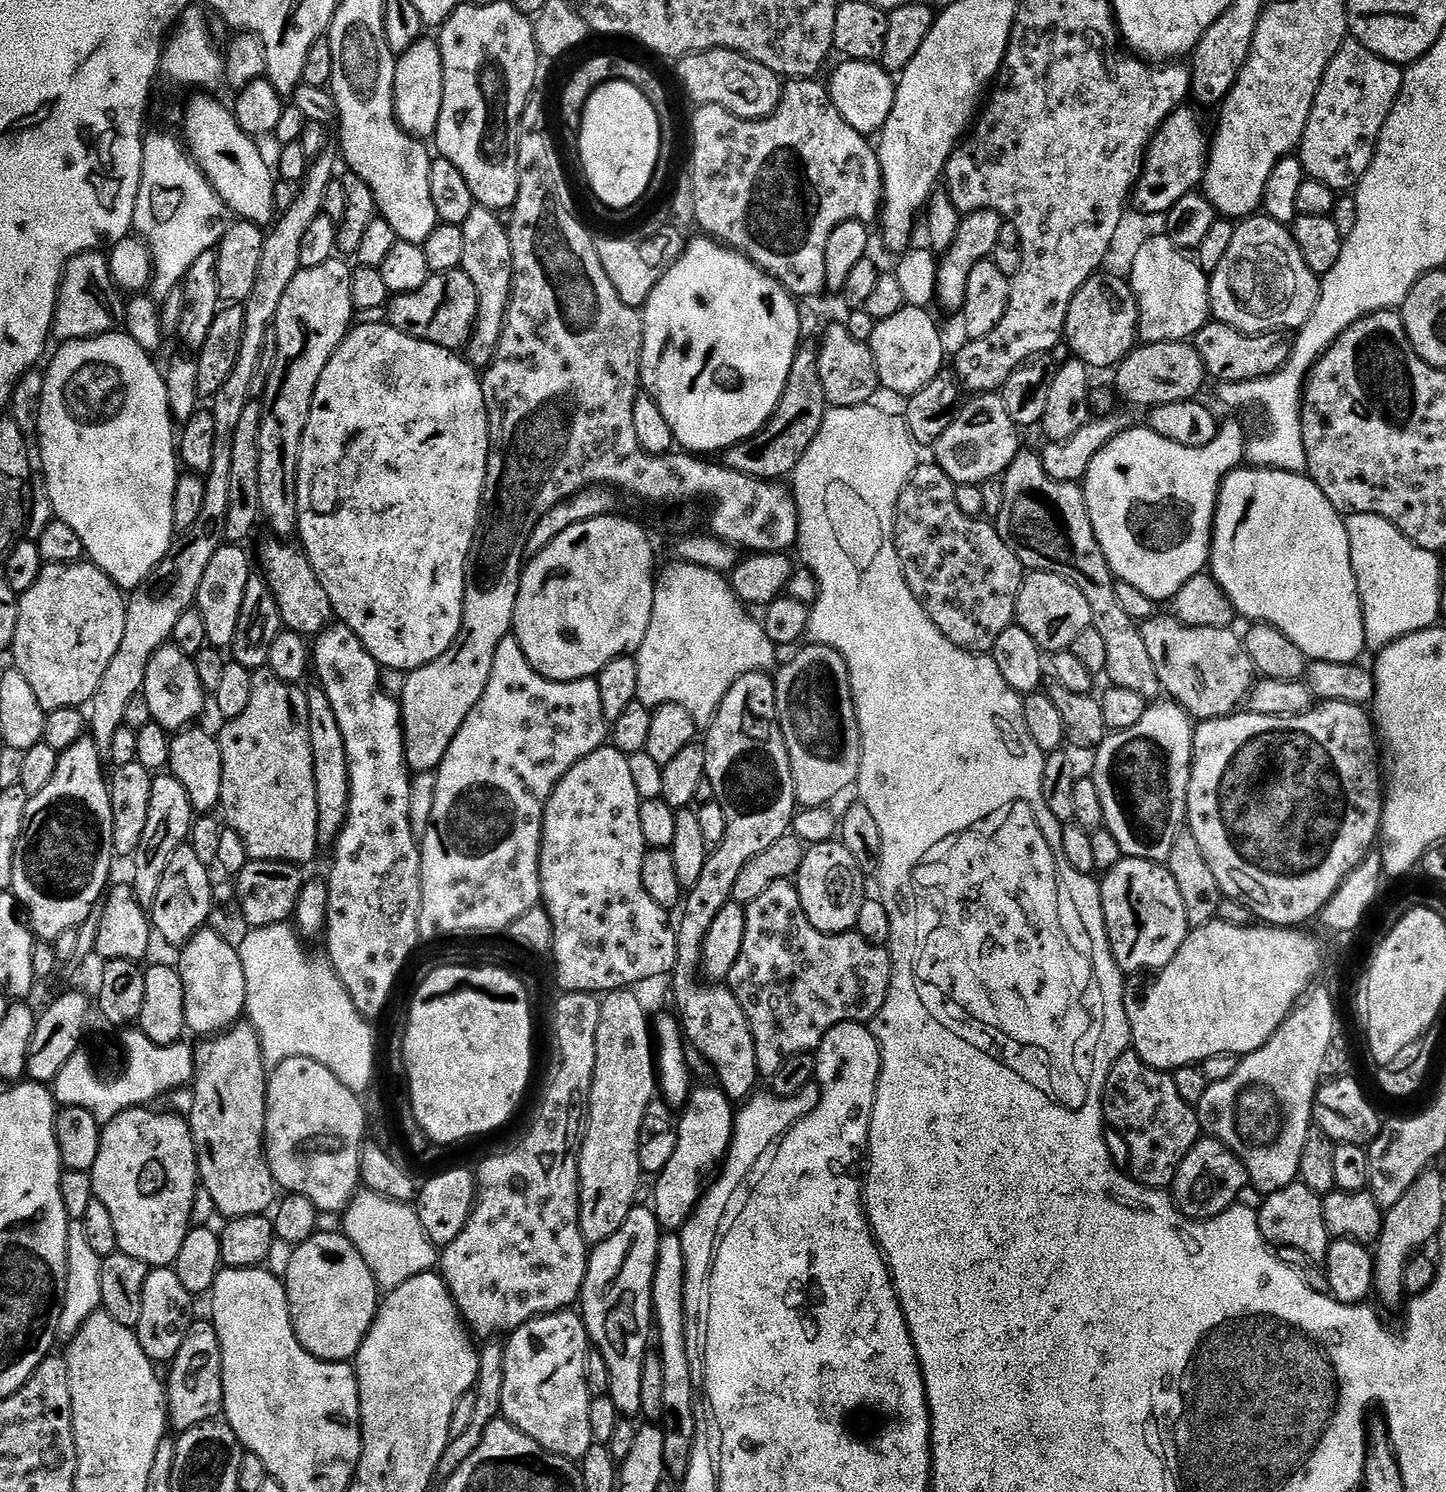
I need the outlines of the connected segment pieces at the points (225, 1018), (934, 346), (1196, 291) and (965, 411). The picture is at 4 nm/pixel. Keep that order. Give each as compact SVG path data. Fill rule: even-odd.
M201 930L189 938L183 945L178 963L178 971L184 987L184 1026L189 1033L193 1032L196 1038L211 1038L217 1032L224 1032L237 1023L245 1015L244 1007L244 975L242 962L237 949L230 947L222 940L218 933L211 930Z
M906 306L890 318L875 321L873 328L876 329L872 332L870 347L883 391L910 398L915 392L923 390L935 376L939 376L945 367L944 340L930 313L928 308Z
M1168 234L1150 237L1135 256L1130 283L1140 315L1138 336L1143 343L1188 342L1209 323L1210 276L1188 256L1191 255L1180 249Z
M976 394L968 405L956 413L956 417L946 426L944 433L934 441L936 448L935 463L956 485L974 484L981 486L988 480L1003 477L1005 470L1022 451L1020 444L1021 429L1006 414L1006 406L998 394Z

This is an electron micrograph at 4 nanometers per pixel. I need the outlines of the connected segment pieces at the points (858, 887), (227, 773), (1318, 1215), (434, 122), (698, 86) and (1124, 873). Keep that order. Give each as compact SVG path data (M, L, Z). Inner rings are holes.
M839 842L811 845L805 851L804 861L797 870L794 883L806 918L819 932L850 932L858 922L860 903L865 899L862 873L854 862L854 854Z
M260 670L252 677L252 689L250 690L250 702L246 710L238 718L227 721L224 729L218 732L218 741L221 748L221 794L218 805L219 811L224 811L224 820L231 831L236 832L241 838L249 857L252 860L276 860L280 864L294 864L305 866L316 856L316 844L320 840L318 834L318 794L316 793L316 779L314 778L314 754L308 741L308 729L296 717L292 709L292 696L288 693L289 685L285 681L277 680L275 676L267 671Z
M1297 1182L1277 1192L1267 1193L1258 1209L1258 1215L1262 1238L1269 1246L1275 1246L1280 1250L1302 1250L1302 1254L1317 1262L1326 1260L1330 1237L1326 1230L1324 1201L1317 1192L1311 1192L1305 1184Z
M435 39L416 40L404 52L399 53L396 63L396 81L392 89L392 106L396 112L397 124L417 138L435 137L438 126L438 114L442 110L444 97L444 75L440 46Z
M706 50L705 52L691 52L689 56L679 57L676 68L676 76L684 87L684 92L693 100L693 105L709 104L710 106L722 106L730 114L734 114L743 120L764 120L772 115L772 111L778 106L782 91L781 77L774 75L766 66L738 54L734 50Z
M1122 858L1109 872L1103 873L1100 897L1112 956L1116 959L1116 965L1120 967L1121 972L1125 974L1152 971L1155 973L1166 967L1174 958L1174 954L1178 954L1184 939L1188 937L1190 929L1186 918L1186 902L1182 902L1178 882L1174 882L1174 878L1163 863L1155 860Z

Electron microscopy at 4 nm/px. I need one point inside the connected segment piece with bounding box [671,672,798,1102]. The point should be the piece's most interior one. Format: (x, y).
(747, 765)

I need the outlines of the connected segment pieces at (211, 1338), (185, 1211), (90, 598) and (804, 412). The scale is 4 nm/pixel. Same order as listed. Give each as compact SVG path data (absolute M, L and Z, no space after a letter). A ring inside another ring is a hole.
M193 1319L188 1337L182 1342L176 1357L170 1361L172 1373L166 1376L168 1394L168 1422L177 1433L215 1421L224 1410L222 1390L222 1358L218 1334L211 1319Z
M148 1106L131 1108L118 1114L118 1118L114 1118L109 1124L103 1125L98 1146L98 1158L94 1162L90 1175L93 1197L100 1200L102 1206L106 1206L106 1210L110 1210L110 1219L114 1221L114 1230L116 1231L117 1249L132 1258L140 1259L141 1262L152 1268L166 1268L175 1265L179 1251L182 1250L183 1240L186 1239L190 1231L188 1215L191 1214L192 1203L196 1200L196 1188L198 1192L198 1161L196 1159L196 1143L192 1140L192 1130L188 1127L187 1119L183 1115L171 1116L168 1112L151 1112L152 1110Z
M77 562L74 564L45 564L40 569L38 578L34 582L34 586L30 586L30 590L26 590L20 596L20 613L18 614L18 630L14 630L14 642L10 649L10 655L16 659L14 668L25 676L30 684L34 696L37 698L40 707L45 713L50 713L63 708L77 708L87 705L88 701L98 690L98 686L102 682L102 674L106 674L106 666L110 666L110 662L114 658L114 654L118 654L118 646L122 646L122 634L126 630L126 607L125 593L116 583L111 580L100 568L91 562Z
M807 346L797 351L794 366L790 366L788 385L784 388L774 414L764 423L761 432L757 432L755 436L740 444L723 449L722 464L725 468L734 470L738 474L752 476L755 480L773 482L783 481L795 472L802 454L806 454L810 442L814 442L826 411L816 353L815 347L807 348Z

